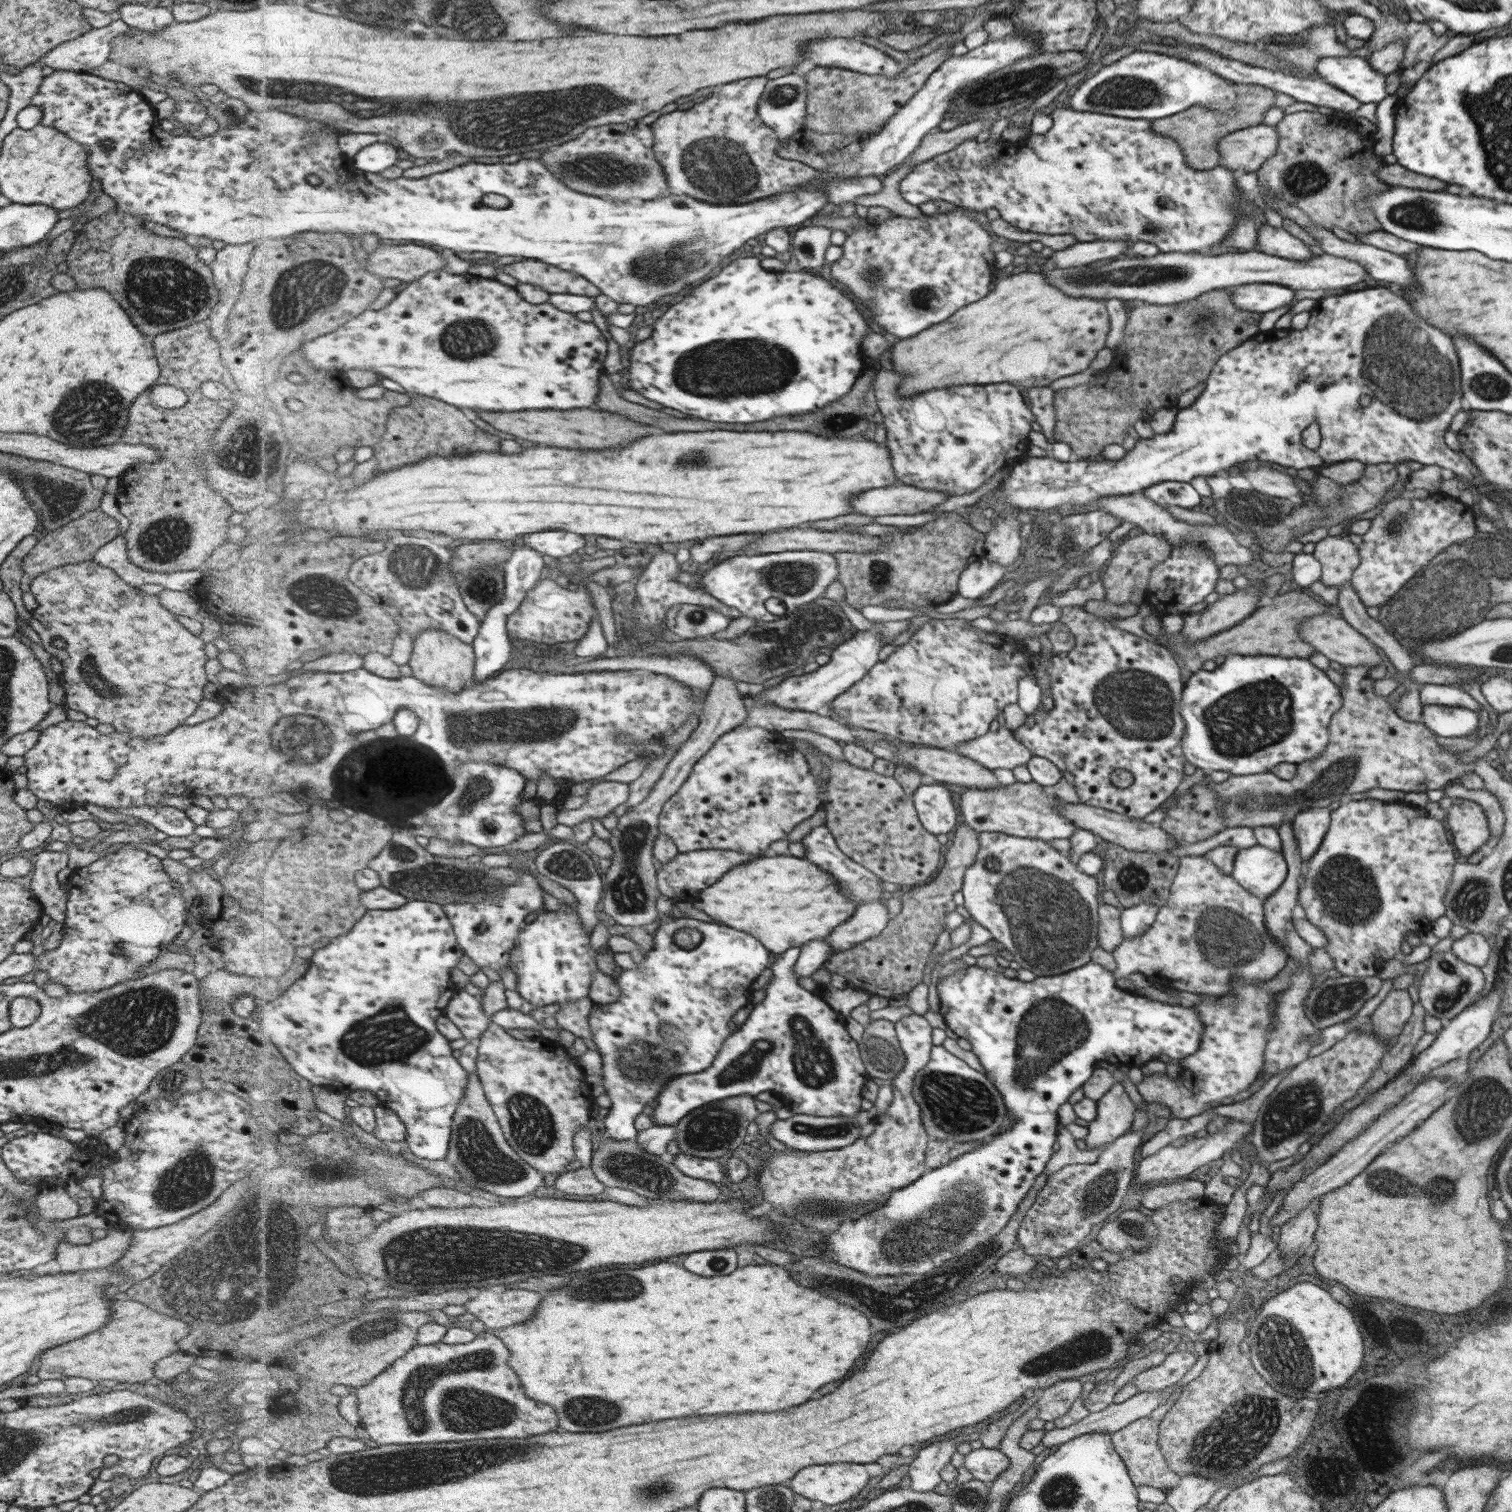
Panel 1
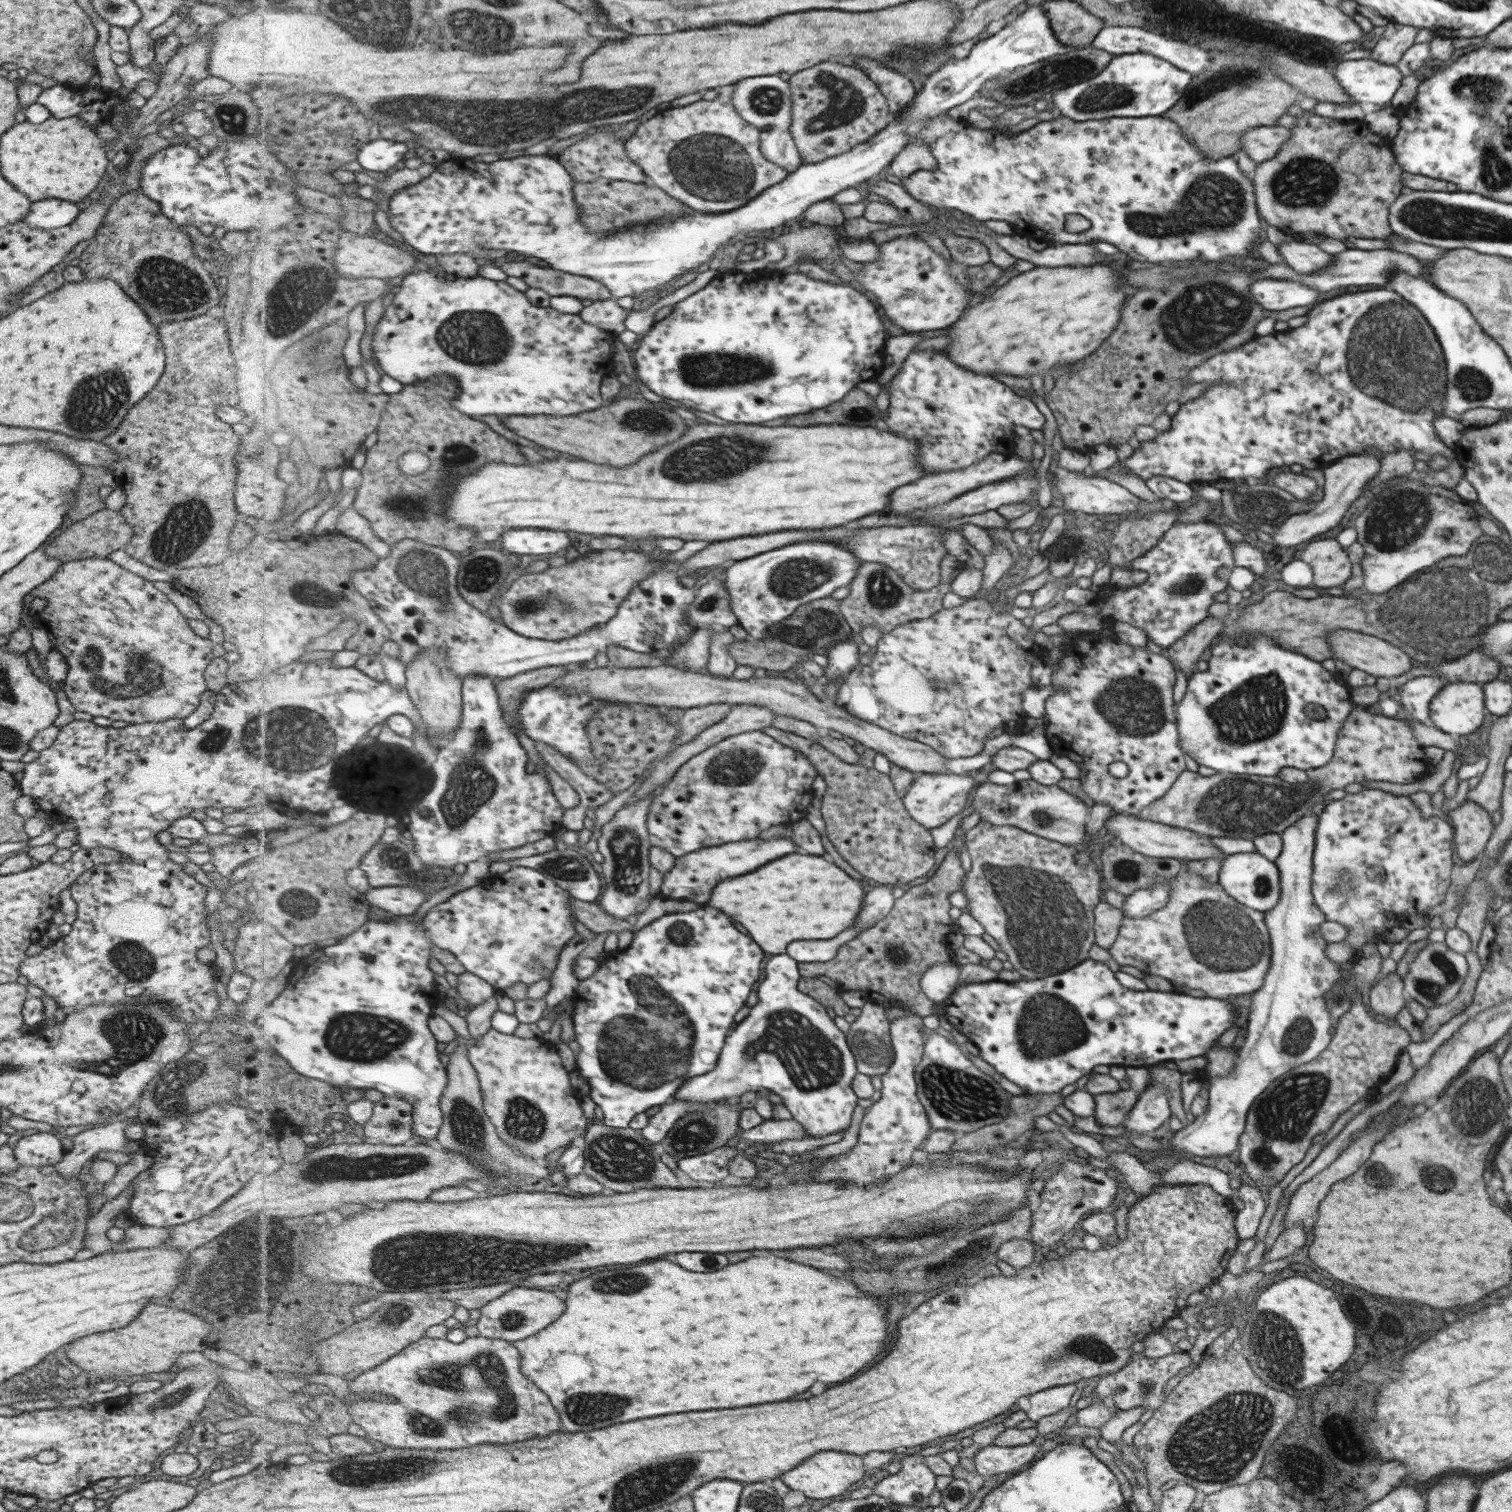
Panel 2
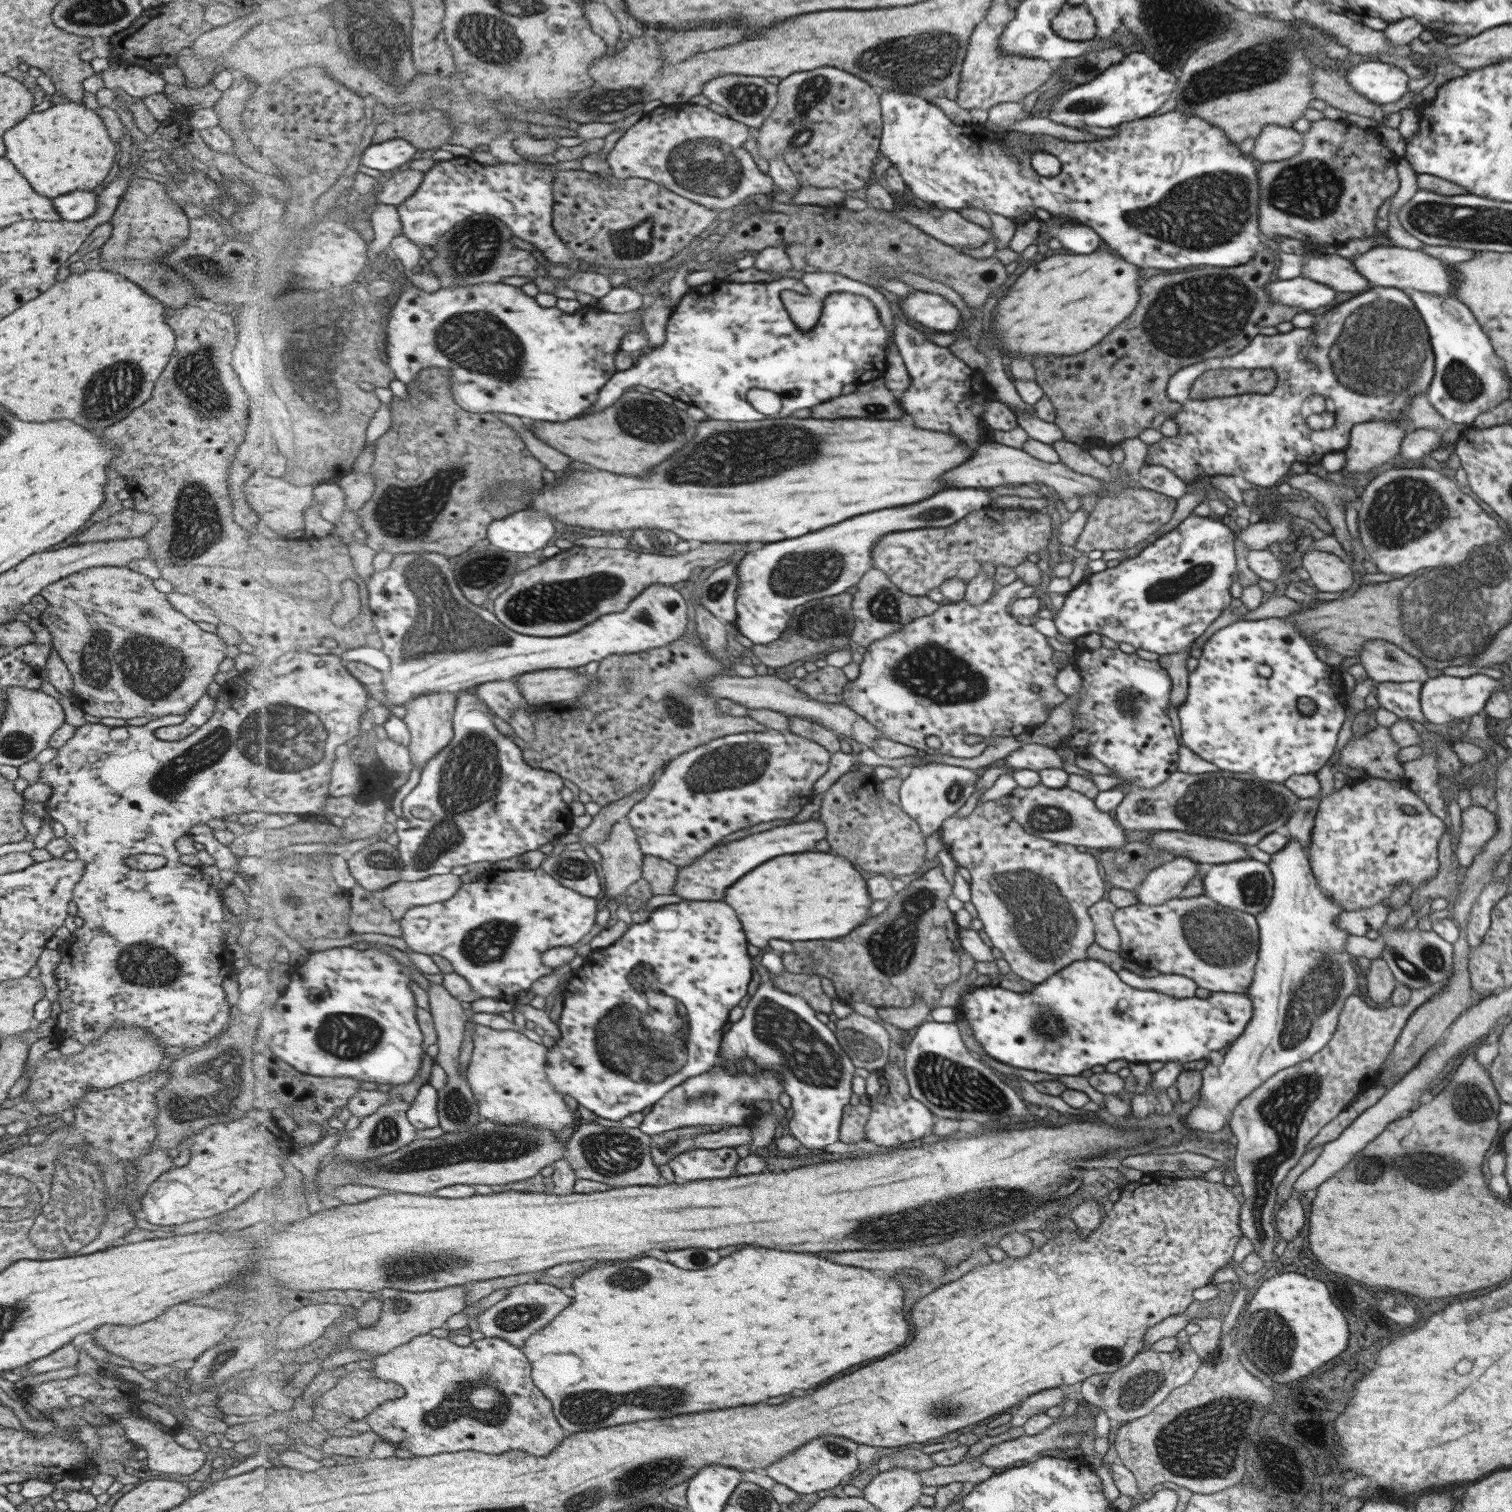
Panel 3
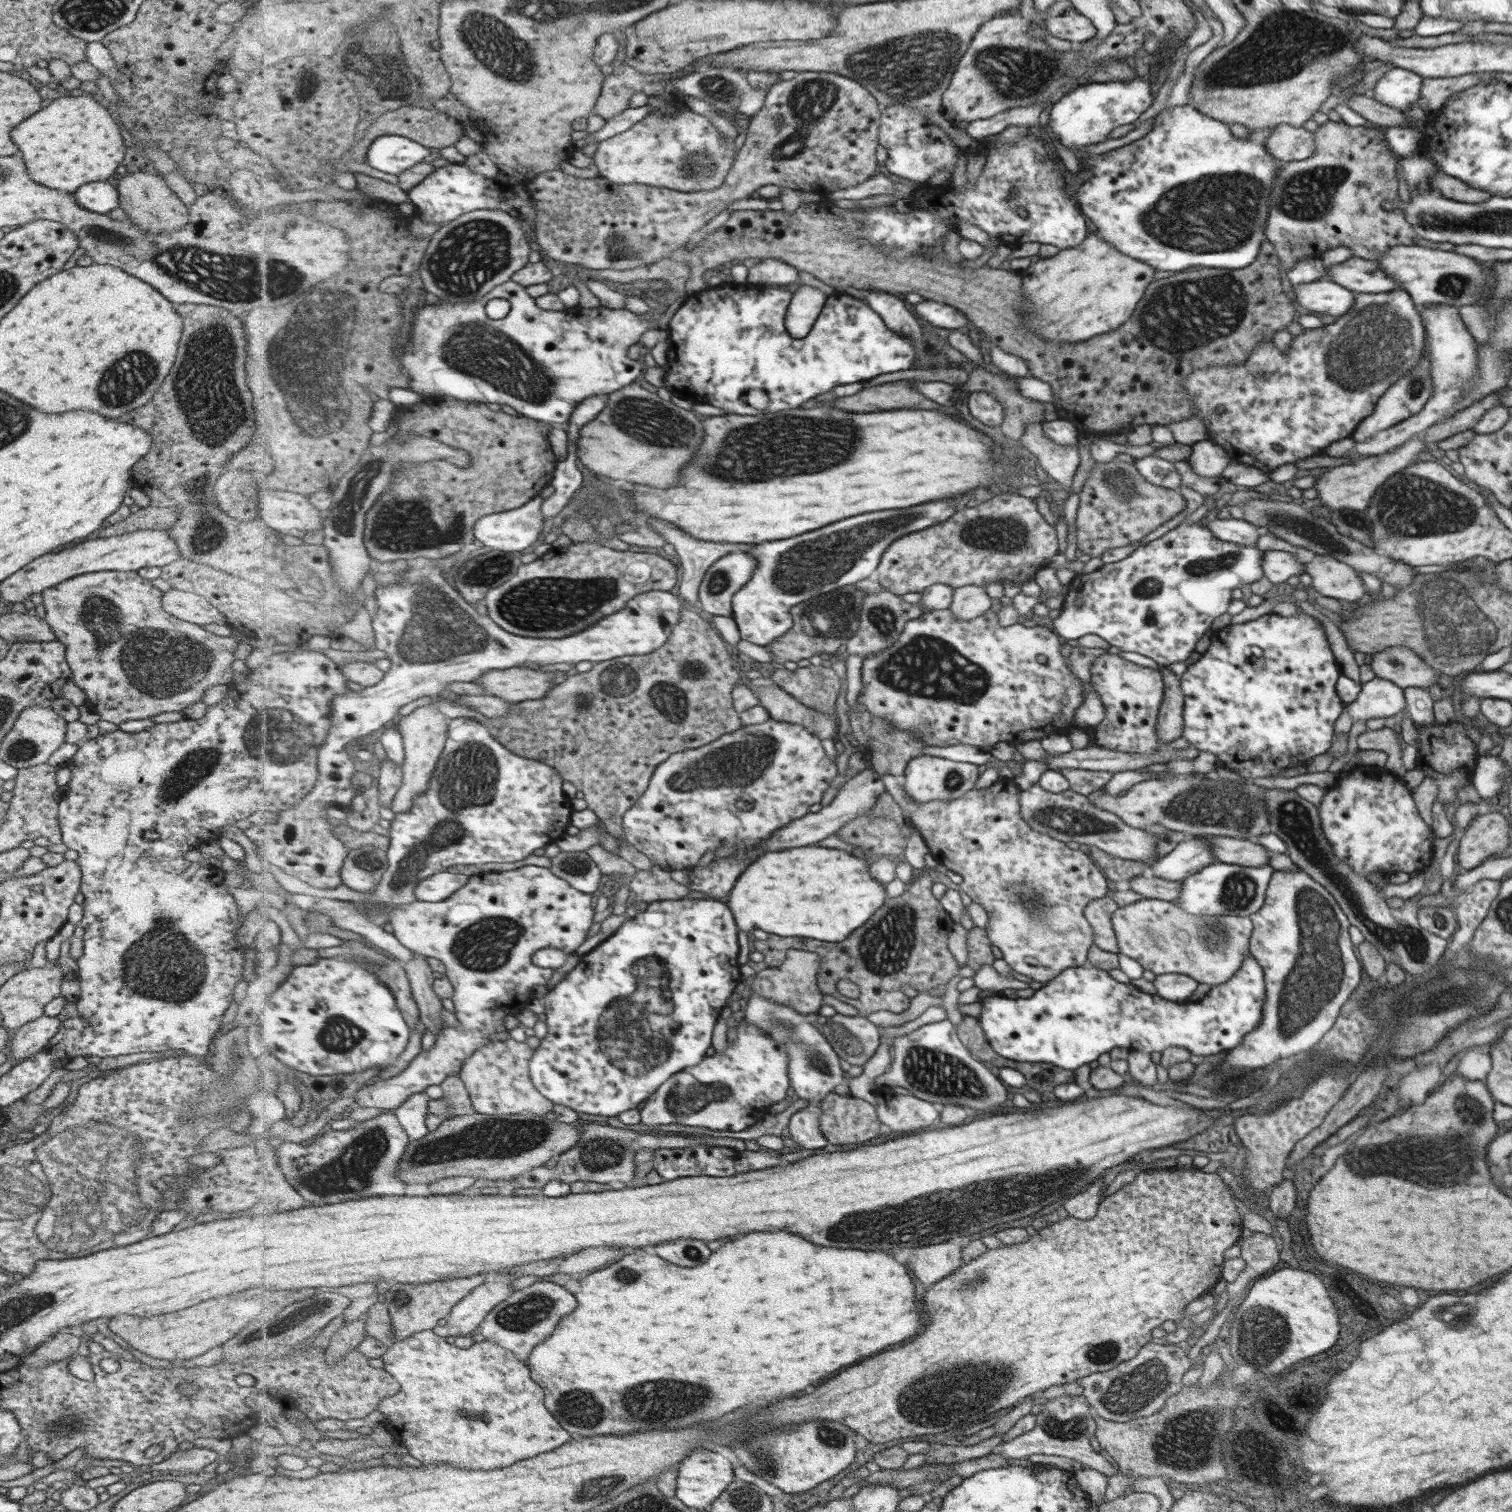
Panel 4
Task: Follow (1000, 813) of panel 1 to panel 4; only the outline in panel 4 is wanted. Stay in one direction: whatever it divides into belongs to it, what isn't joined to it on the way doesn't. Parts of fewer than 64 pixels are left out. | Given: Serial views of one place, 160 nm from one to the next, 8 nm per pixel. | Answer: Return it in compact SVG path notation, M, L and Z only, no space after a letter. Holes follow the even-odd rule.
M1040 785L1022 791L1022 815L1036 832L1054 837L1062 842L1078 842L1094 846L1104 853L1118 859L1144 861L1146 866L1160 860L1155 856L1157 839L1147 830L1128 826L1113 812L1102 810L1088 801L1088 797L1072 789L1061 793L1044 790Z

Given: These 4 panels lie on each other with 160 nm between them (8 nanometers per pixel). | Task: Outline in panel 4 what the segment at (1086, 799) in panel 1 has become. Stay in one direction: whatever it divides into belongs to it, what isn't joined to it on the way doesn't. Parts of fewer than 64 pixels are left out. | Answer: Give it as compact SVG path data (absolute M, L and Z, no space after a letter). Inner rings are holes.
M1104 653L1091 664L1090 672L1092 687L1106 711L1100 724L1084 729L1090 736L1090 746L1098 744L1118 752L1152 754L1166 745L1159 741L1156 730L1159 711L1166 695L1166 682L1159 668L1140 666L1117 654Z

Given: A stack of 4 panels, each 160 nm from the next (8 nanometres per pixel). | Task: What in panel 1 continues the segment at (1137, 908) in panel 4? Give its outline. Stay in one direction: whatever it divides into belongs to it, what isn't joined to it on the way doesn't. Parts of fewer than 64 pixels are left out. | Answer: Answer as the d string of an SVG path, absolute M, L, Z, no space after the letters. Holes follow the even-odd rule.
M1188 855L1181 857L1179 859L1179 869L1177 870L1177 874L1171 886L1168 902L1164 907L1159 908L1152 926L1140 936L1135 936L1134 938L1124 937L1123 942L1112 952L1116 961L1116 968L1113 970L1113 975L1119 980L1119 978L1129 977L1130 974L1134 974L1134 972L1141 972L1154 984L1163 987L1172 988L1177 991L1184 990L1184 992L1193 992L1199 995L1216 996L1229 993L1231 991L1231 984L1235 982L1236 979L1242 979L1247 983L1248 981L1270 980L1284 968L1286 962L1288 962L1289 956L1286 950L1271 938L1271 933L1267 932L1267 913L1264 901L1262 897L1257 897L1252 891L1245 889L1232 875L1227 875L1222 872L1208 857L1204 855Z

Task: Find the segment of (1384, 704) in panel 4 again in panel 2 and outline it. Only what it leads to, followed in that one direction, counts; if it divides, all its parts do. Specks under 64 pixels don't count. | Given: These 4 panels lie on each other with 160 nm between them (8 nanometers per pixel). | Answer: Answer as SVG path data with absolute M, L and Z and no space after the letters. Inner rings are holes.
M1416 677L1398 688L1396 699L1402 704L1402 708L1412 714L1412 718L1432 727L1430 706L1436 695L1444 689L1444 684L1440 677Z

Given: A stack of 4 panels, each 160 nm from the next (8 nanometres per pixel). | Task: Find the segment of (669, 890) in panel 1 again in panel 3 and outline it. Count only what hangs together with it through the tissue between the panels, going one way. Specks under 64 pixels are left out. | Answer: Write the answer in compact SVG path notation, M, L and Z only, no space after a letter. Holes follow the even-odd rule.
M822 818L809 819L802 823L781 825L766 832L749 835L741 840L717 846L690 866L680 869L675 894L686 901L724 900L726 890L730 886L734 886L742 876L756 870L758 866L766 864L772 858L784 856L784 854L800 854L800 852L815 850L816 845L820 841L828 839L828 836L829 829Z

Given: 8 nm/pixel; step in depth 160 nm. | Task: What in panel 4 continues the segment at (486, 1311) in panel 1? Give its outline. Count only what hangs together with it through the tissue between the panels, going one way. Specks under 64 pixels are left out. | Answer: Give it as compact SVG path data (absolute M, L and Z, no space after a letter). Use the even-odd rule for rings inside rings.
M538 1281L533 1285L516 1291L508 1300L499 1304L482 1324L481 1334L488 1341L501 1344L505 1349L514 1351L528 1364L535 1348L548 1340L564 1316L578 1308L578 1298L556 1282Z

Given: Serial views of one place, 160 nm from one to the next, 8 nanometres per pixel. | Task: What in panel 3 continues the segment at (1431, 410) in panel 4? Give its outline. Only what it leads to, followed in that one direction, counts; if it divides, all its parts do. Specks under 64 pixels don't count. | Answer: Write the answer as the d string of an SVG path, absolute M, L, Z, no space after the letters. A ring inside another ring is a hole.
M1419 290L1408 291L1426 322L1436 357L1435 378L1426 397L1450 422L1472 425L1483 412L1488 412L1510 398L1511 378L1506 362L1494 350L1494 344L1480 330L1468 305L1458 298L1435 295Z

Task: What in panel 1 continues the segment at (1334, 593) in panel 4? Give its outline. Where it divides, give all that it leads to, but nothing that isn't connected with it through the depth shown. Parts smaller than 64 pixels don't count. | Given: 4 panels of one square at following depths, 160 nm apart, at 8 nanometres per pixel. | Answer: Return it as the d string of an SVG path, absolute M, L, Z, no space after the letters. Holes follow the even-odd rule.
M1328 535L1316 543L1312 553L1320 562L1322 572L1320 582L1324 586L1341 588L1354 578L1354 568L1359 566L1360 554L1356 544L1348 542L1347 538Z

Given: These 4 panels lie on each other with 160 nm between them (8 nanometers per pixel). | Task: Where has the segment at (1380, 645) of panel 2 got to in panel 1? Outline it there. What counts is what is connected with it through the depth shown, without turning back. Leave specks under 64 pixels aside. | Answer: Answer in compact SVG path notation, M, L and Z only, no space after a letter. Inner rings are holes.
M1318 614L1304 621L1300 626L1300 636L1312 645L1316 651L1321 652L1332 662L1338 662L1345 667L1355 667L1360 665L1368 665L1370 668L1383 663L1380 655L1374 649L1372 642L1355 628L1352 628L1348 621L1342 617L1330 616L1330 614Z

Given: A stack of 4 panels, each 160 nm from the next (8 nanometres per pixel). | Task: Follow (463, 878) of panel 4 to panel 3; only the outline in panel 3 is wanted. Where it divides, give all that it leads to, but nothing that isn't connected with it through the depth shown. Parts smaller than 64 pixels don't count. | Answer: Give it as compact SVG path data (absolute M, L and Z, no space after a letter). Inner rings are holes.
M458 874L432 875L426 880L400 881L379 892L383 904L401 920L408 910L454 898L464 882Z

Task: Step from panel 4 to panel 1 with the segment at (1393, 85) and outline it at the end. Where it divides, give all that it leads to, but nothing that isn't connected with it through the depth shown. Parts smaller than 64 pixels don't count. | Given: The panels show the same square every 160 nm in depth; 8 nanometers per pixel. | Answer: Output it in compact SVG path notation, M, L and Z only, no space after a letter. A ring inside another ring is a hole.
M1348 55L1321 58L1317 63L1315 73L1319 79L1358 102L1380 103L1386 98L1386 74L1378 73L1369 60Z

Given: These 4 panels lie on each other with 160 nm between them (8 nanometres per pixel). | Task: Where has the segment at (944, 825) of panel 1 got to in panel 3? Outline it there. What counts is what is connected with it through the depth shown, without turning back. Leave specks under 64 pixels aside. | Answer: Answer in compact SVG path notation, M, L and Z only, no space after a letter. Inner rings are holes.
M930 763L912 769L910 776L904 781L901 793L901 805L923 826L924 836L931 836L942 828L942 824L952 814L956 814L970 794L974 792L974 784L978 776L970 768L961 766Z

